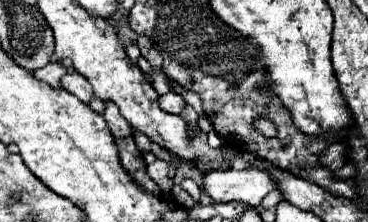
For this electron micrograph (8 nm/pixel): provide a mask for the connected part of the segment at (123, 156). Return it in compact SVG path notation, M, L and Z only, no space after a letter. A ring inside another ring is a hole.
M118 138L116 140L116 146L120 150L120 160L124 164L124 168L132 174L132 178L142 186L142 188L148 188L150 192L154 194L162 194L160 188L156 186L156 182L152 182L146 174L146 162L144 162L144 156L142 152L136 148L134 144L134 138Z

